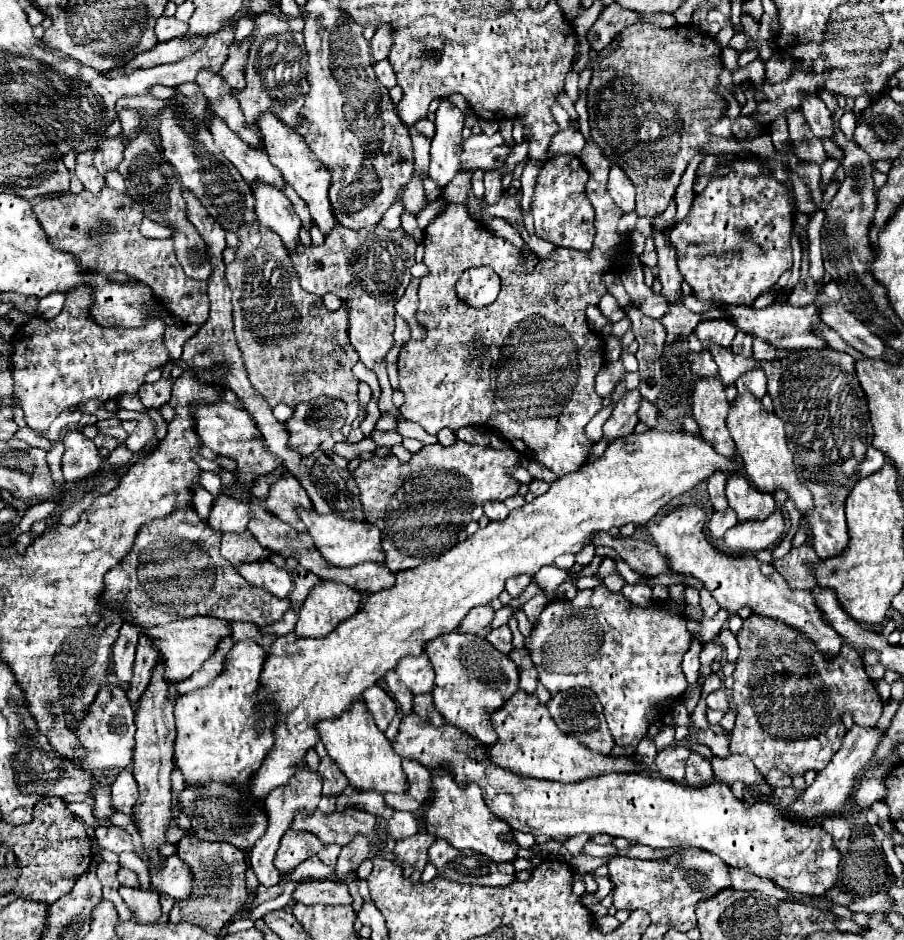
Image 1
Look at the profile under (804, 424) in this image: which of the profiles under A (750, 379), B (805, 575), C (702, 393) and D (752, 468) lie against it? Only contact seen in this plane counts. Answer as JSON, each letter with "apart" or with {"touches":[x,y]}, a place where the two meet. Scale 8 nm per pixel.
{"A":{"touches":[754,370]},"B":{"touches":[815,551]},"C":{"touches":[721,381]},"D":{"touches":[794,464]}}

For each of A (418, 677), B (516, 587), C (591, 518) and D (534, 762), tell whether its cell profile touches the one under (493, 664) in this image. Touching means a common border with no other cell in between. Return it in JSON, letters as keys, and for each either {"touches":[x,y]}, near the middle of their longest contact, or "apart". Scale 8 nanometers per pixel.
{"A":{"touches":[433,669]},"B":"apart","C":{"touches":[437,636]},"D":{"touches":[491,723]}}

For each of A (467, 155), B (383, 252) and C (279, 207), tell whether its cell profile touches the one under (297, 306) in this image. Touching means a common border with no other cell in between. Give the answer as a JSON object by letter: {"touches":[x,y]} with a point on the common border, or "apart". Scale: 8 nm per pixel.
{"A":"apart","B":{"touches":[347,331]},"C":{"touches":[276,233]}}

